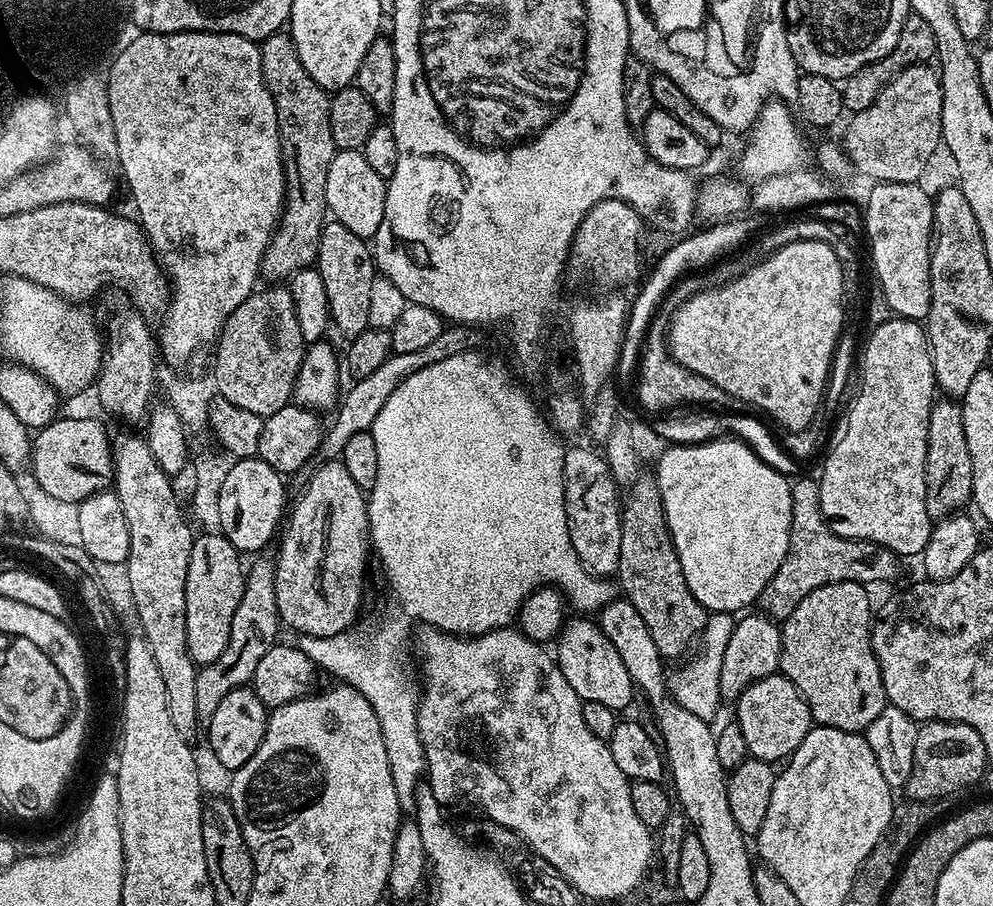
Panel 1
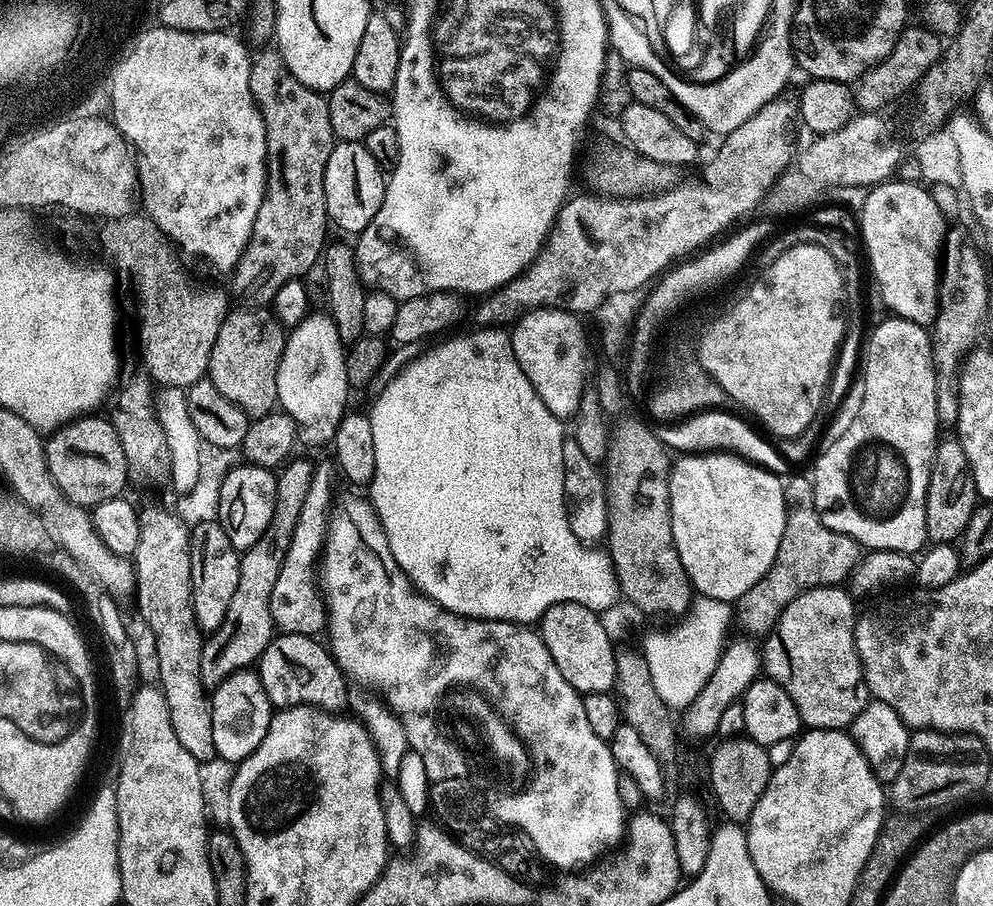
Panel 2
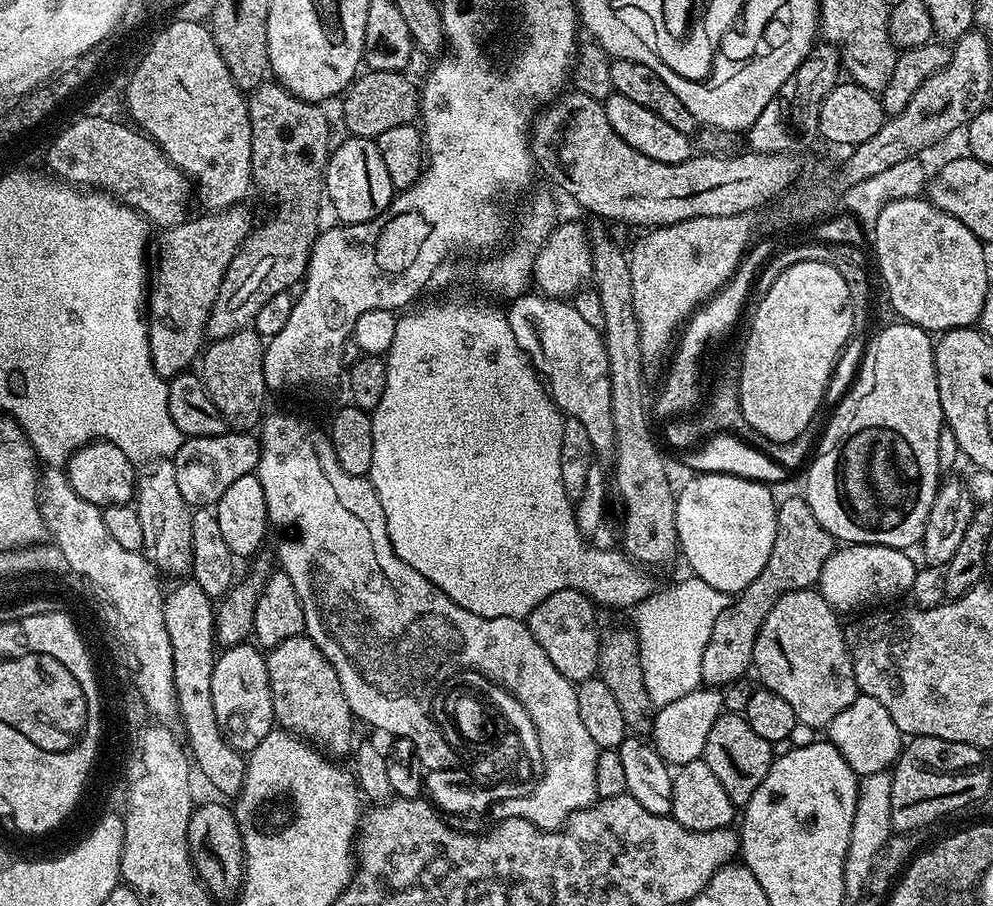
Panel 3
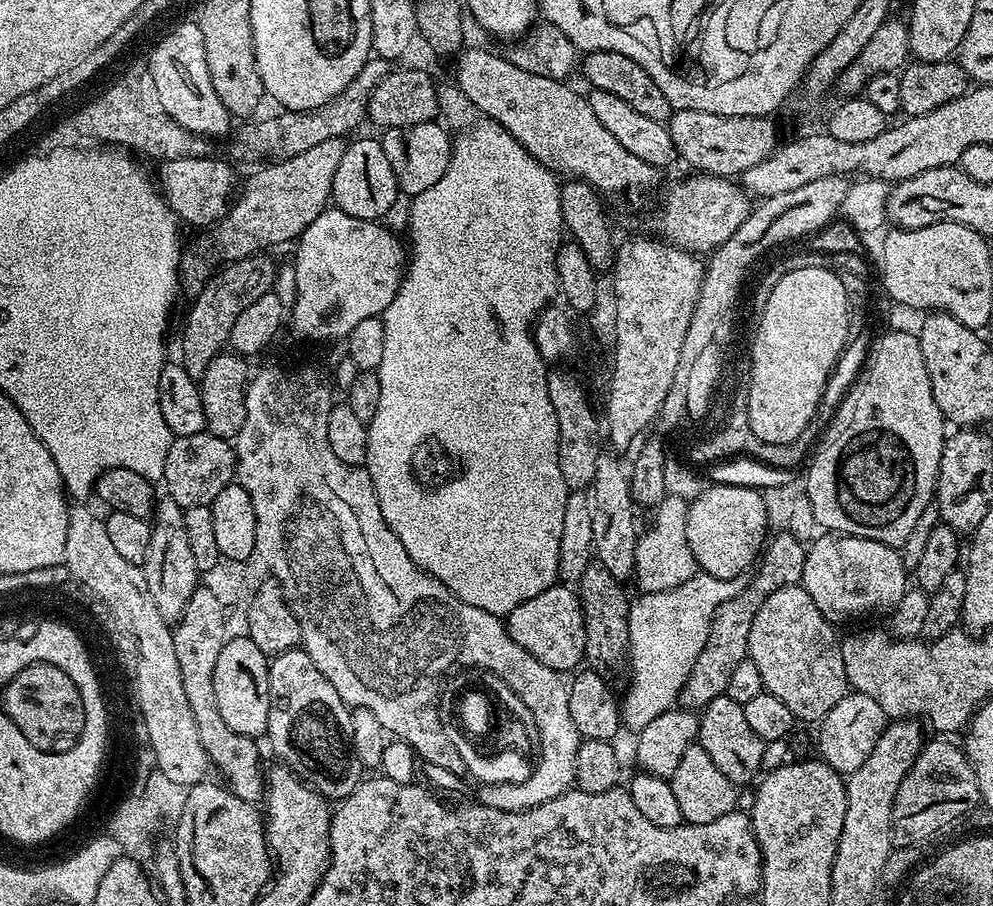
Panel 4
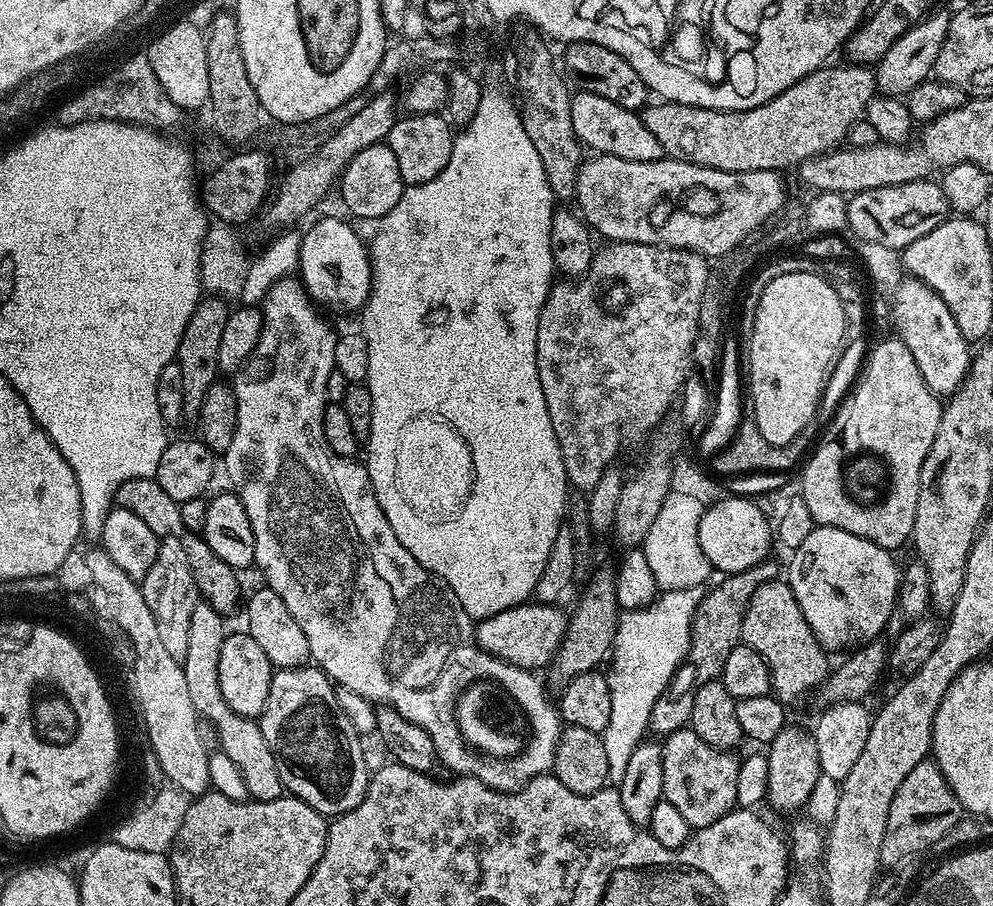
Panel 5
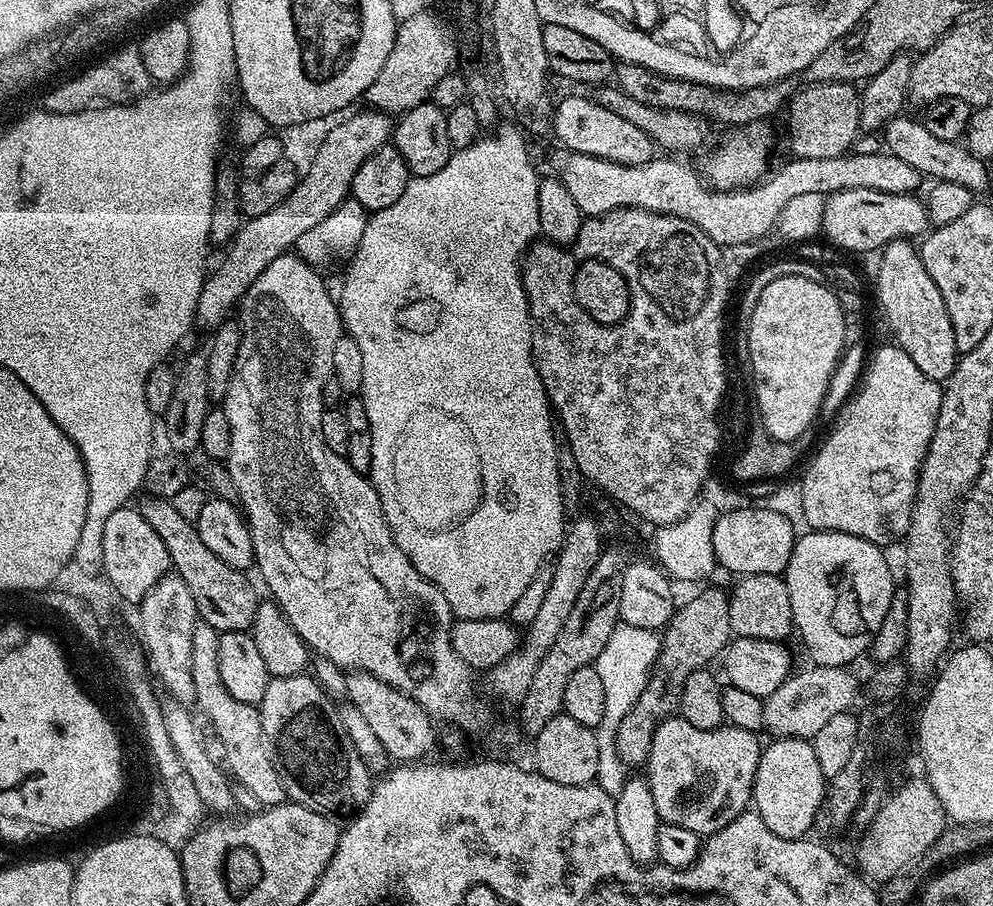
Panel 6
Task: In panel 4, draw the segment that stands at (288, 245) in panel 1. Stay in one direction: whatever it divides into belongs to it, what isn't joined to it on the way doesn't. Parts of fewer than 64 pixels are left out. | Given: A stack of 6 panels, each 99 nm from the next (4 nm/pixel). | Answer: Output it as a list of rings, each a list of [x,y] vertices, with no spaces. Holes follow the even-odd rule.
[[[257,254],[247,256],[244,260],[233,260],[220,273],[213,275],[199,289],[196,301],[188,308],[188,317],[184,320],[184,333],[180,336],[179,363],[183,364],[188,373],[200,377],[214,362],[214,358],[222,351],[225,351],[230,330],[234,326],[234,318],[254,302],[263,292],[273,291],[273,284],[276,278],[277,265],[272,264],[271,255]]]

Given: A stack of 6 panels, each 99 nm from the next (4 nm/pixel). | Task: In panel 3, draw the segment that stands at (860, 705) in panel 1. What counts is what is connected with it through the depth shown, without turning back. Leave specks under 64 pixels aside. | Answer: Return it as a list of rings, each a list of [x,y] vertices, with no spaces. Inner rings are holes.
[[[815,587],[794,590],[790,594],[782,594],[774,606],[770,606],[770,614],[766,614],[766,622],[762,622],[762,630],[758,630],[758,638],[754,642],[754,658],[752,668],[760,675],[759,683],[769,688],[778,698],[782,698],[791,706],[797,721],[808,728],[827,729],[828,723],[858,694],[854,666],[848,653],[848,643],[844,641],[844,628],[840,624],[841,617],[836,609],[830,607],[826,598]]]

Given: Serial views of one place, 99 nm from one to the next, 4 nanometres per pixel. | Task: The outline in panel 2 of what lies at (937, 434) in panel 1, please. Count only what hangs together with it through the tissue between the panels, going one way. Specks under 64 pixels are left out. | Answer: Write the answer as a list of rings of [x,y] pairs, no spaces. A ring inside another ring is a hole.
[[[941,439],[936,445],[936,457],[932,459],[926,494],[926,530],[929,541],[933,545],[959,541],[977,505],[974,474],[970,470],[970,462],[962,450],[959,439]]]

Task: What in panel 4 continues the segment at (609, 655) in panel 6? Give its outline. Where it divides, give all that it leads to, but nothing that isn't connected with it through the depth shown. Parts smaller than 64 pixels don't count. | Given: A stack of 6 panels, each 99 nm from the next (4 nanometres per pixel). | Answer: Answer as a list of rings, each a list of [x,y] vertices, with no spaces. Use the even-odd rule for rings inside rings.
[[[697,571],[682,586],[674,586],[674,590],[646,592],[631,601],[628,663],[632,681],[628,693],[622,696],[622,724],[627,731],[629,728],[632,734],[639,734],[658,714],[669,711],[677,703],[698,654],[702,654],[702,646],[706,646],[706,634],[710,634],[710,622],[718,606],[746,590],[749,579],[748,572],[739,572],[731,580]]]

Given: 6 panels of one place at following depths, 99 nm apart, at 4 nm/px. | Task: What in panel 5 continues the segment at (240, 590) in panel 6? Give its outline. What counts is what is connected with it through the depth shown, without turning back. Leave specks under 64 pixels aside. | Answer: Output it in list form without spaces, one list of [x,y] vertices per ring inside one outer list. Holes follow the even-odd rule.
[[[147,476],[146,478],[130,478],[130,482],[122,482],[118,486],[115,507],[130,510],[130,514],[135,514],[137,518],[142,518],[150,530],[154,530],[157,538],[179,538],[182,546],[186,550],[186,562],[190,562],[190,574],[194,574],[194,582],[200,591],[200,599],[205,604],[209,604],[214,610],[221,614],[229,614],[236,608],[236,603],[240,600],[240,580],[237,569],[226,566],[210,546],[206,546],[203,535],[185,534],[182,526],[182,514],[180,505],[162,486],[158,486],[155,478]]]

